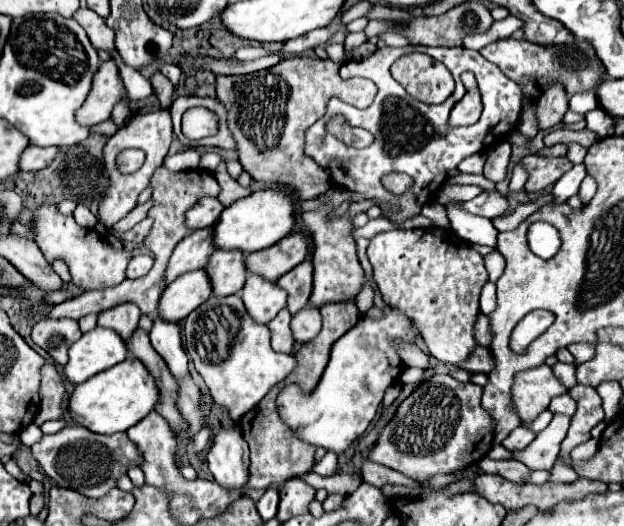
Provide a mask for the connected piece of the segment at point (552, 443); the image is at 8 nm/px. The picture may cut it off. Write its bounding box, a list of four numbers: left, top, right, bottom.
[511,415,569,469]

